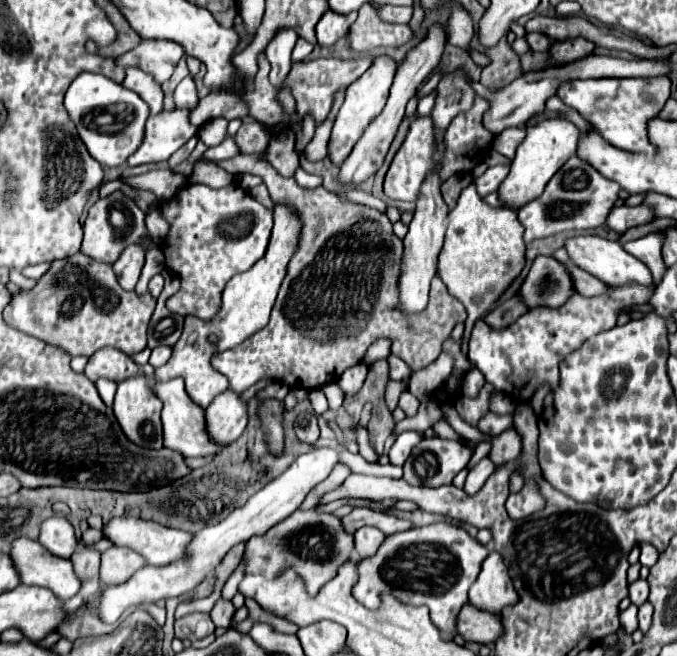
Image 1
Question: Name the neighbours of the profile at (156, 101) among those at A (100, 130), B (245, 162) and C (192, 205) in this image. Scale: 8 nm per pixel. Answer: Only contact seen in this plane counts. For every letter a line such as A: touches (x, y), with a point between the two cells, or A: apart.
A: touches (138, 95)
B: apart
C: apart

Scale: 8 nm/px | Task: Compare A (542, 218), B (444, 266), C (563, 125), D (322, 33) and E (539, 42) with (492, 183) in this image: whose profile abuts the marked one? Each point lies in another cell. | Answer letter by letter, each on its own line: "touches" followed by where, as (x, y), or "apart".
A: apart
B: touches (477, 189)
C: touches (505, 177)
D: apart
E: apart

